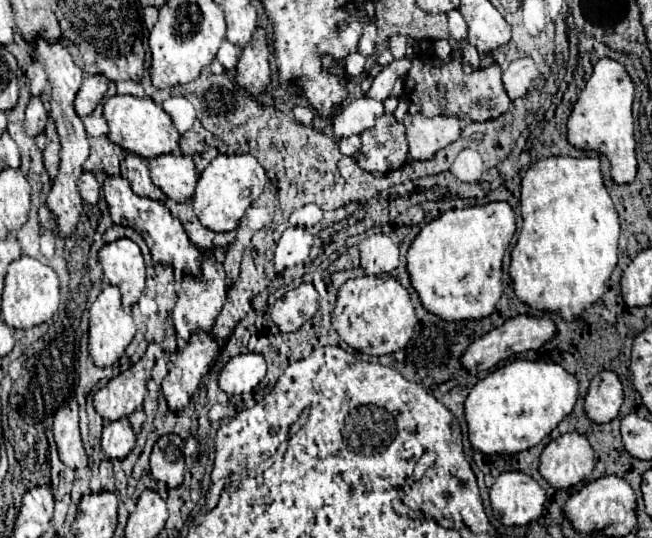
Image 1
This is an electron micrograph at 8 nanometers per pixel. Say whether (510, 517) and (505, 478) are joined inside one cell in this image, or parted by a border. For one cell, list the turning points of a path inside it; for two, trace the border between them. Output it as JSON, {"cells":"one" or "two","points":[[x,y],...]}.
{"cells":"one","points":[[503,498]]}

